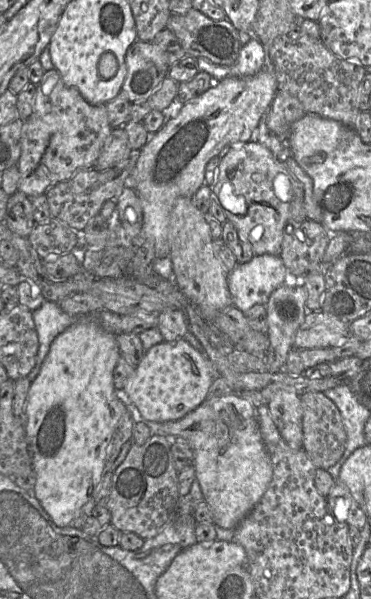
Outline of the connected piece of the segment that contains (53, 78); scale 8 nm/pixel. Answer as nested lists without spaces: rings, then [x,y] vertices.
[[[57,69],[45,71],[37,84],[32,113],[24,121],[21,130],[18,191],[28,197],[45,194],[49,188],[61,181],[70,179],[78,171],[94,167],[112,129],[108,122],[105,104],[90,104],[76,88],[68,87],[63,82]]]

